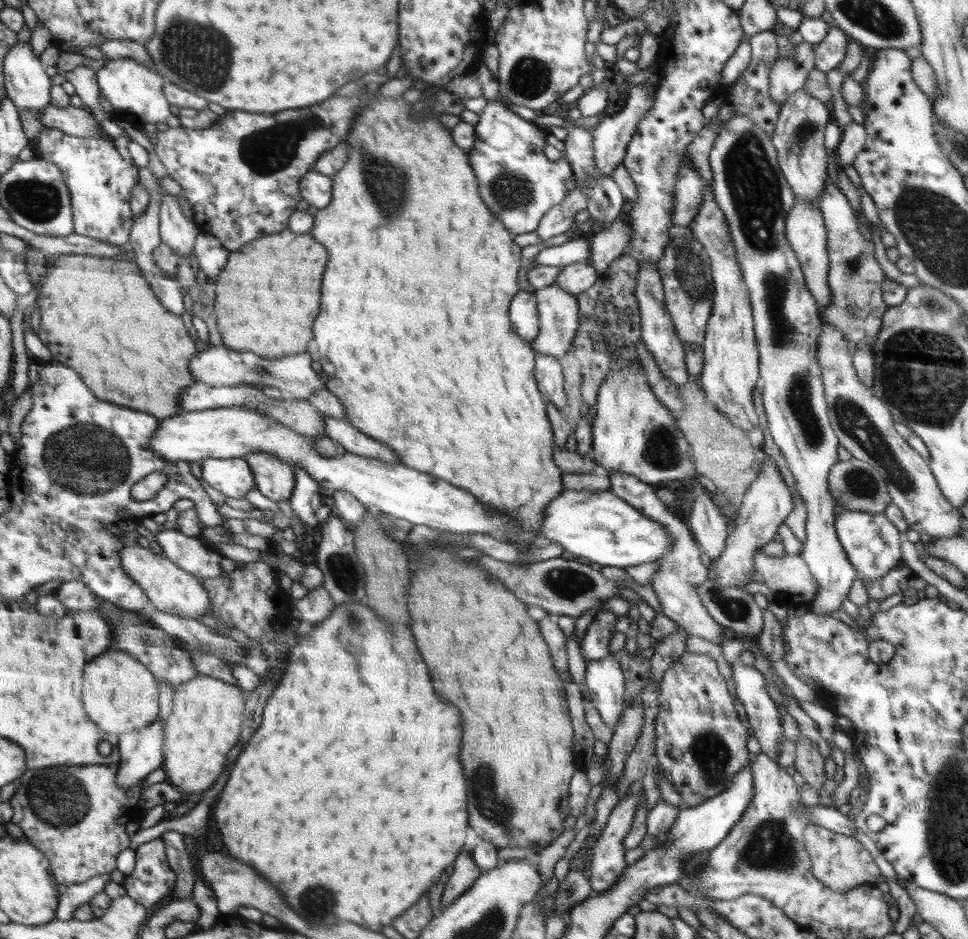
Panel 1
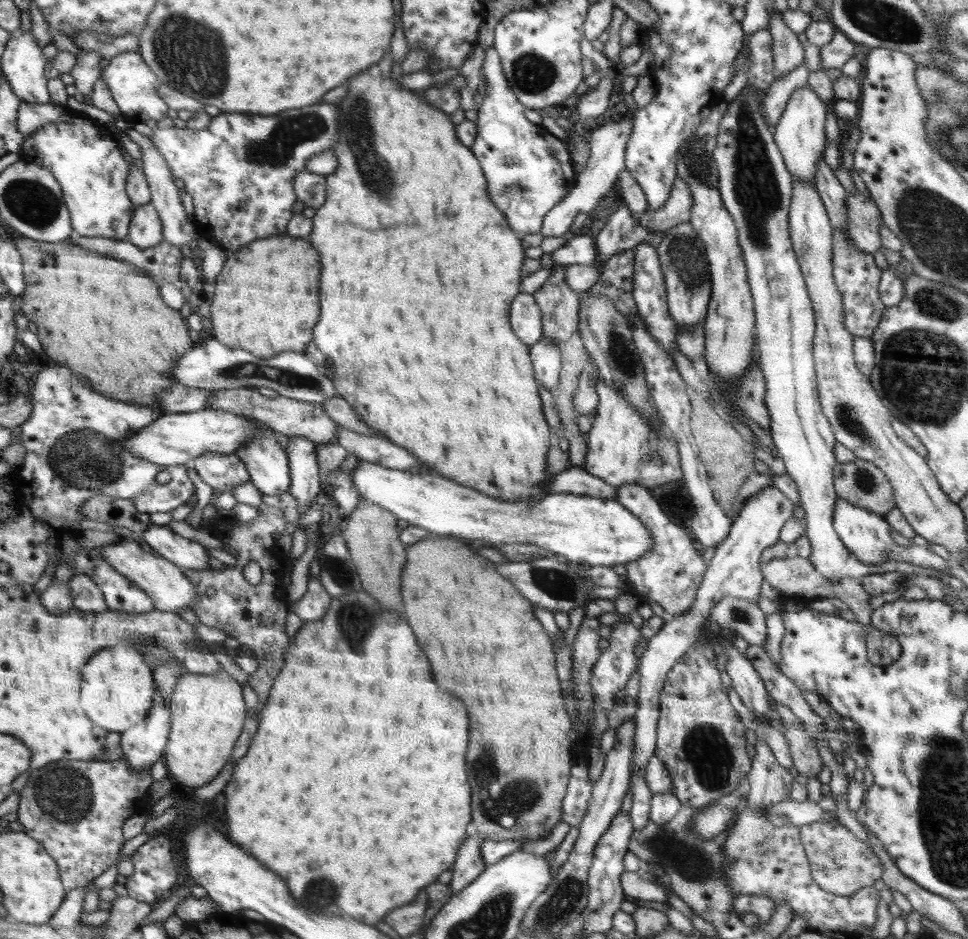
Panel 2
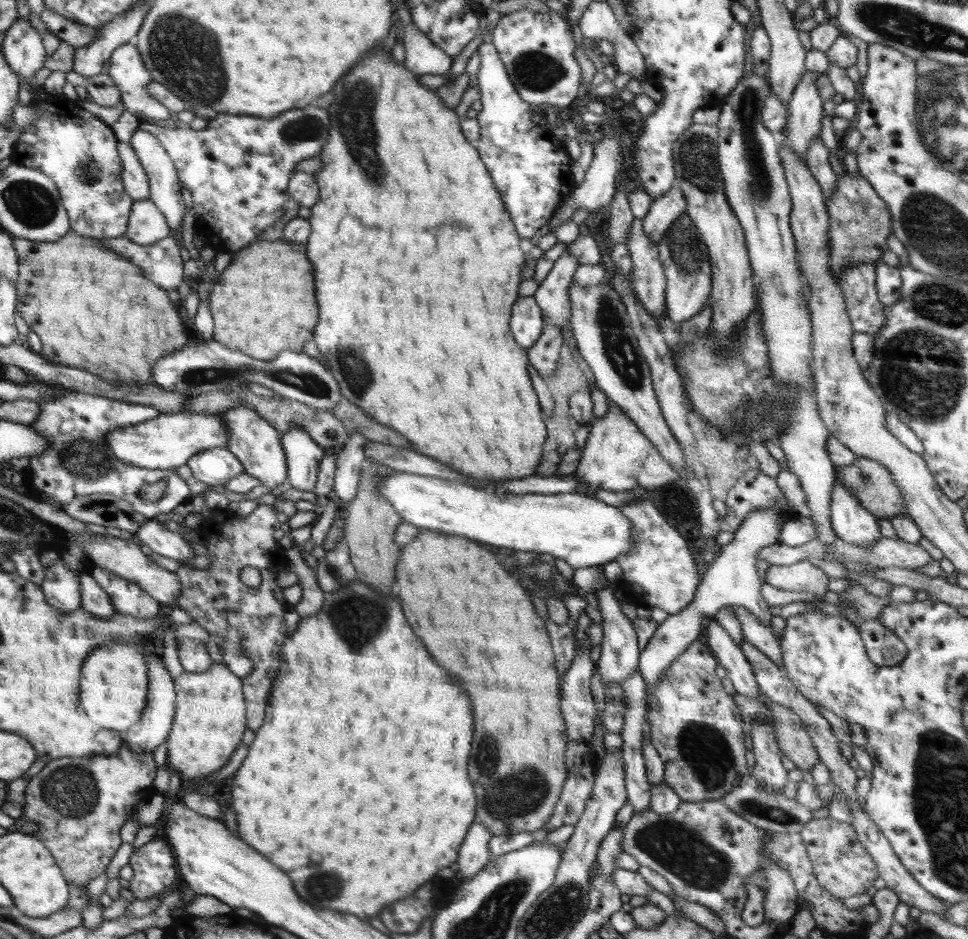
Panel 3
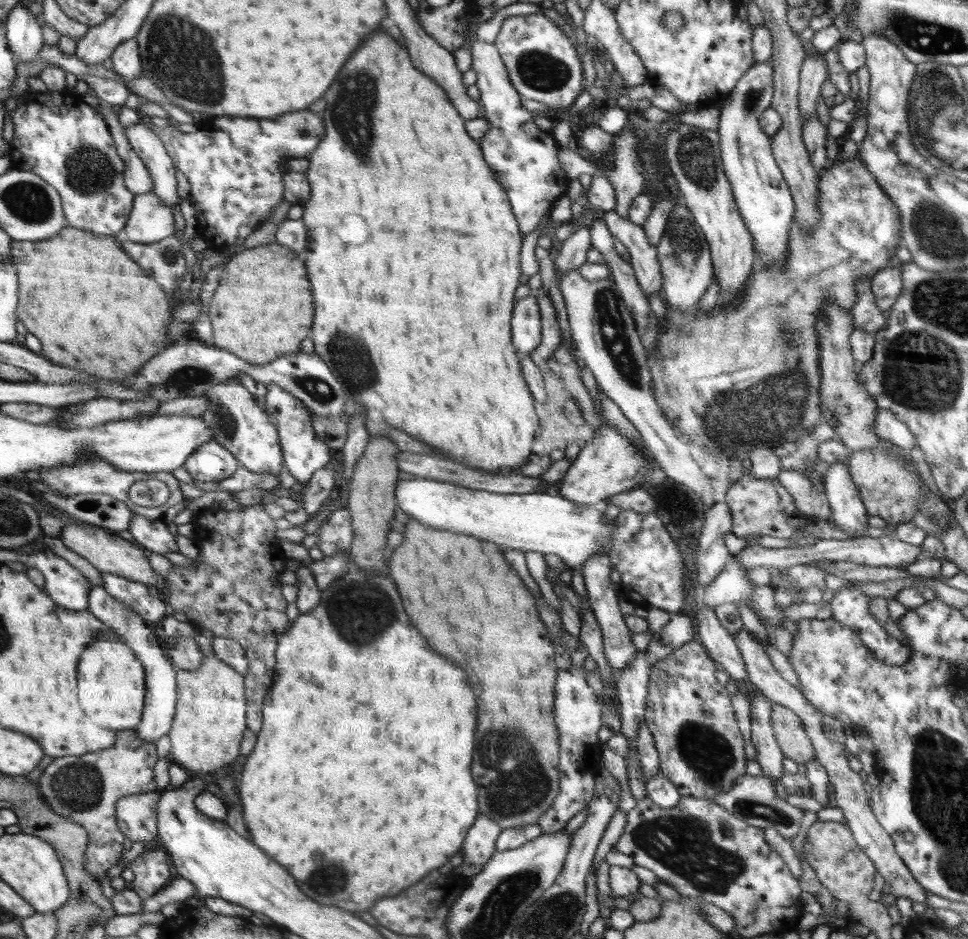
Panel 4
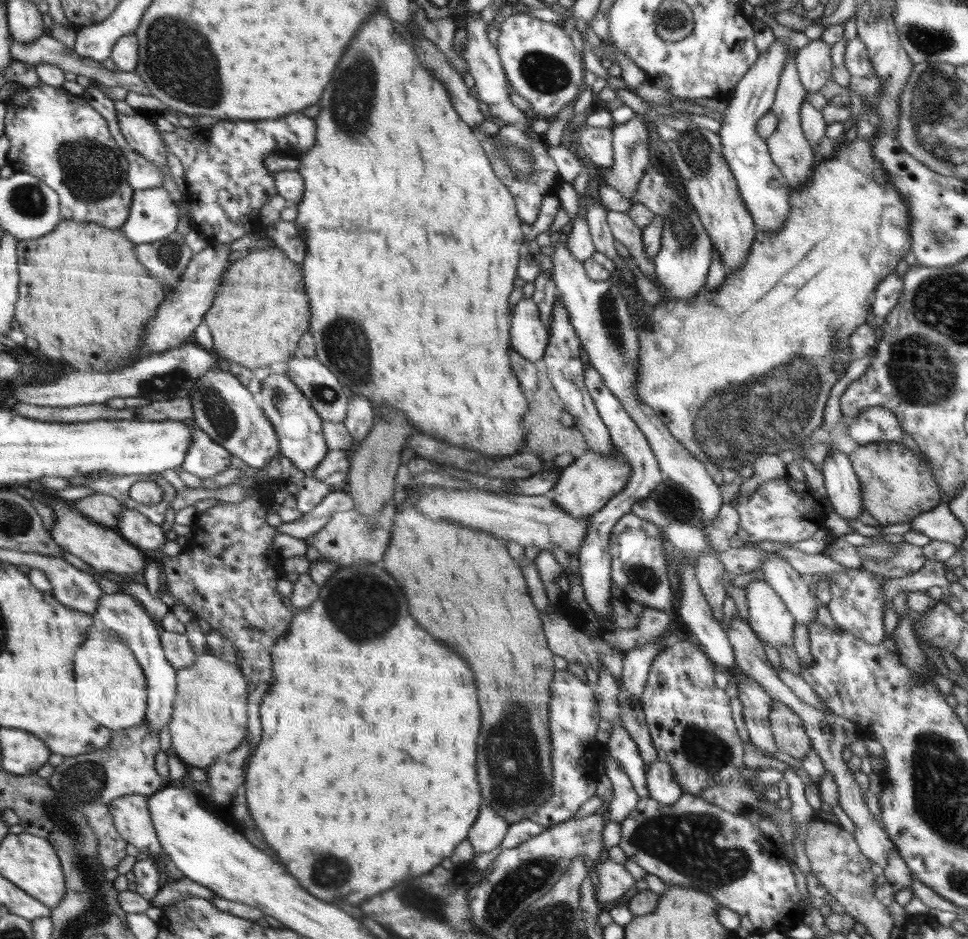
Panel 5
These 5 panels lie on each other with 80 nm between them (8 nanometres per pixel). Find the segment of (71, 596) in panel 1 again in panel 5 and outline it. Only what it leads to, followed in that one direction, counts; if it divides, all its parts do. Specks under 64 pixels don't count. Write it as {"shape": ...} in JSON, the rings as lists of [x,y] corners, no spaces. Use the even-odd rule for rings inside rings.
{"shape":[[[105,594],[100,598],[100,604],[92,614],[95,620],[104,624],[107,628],[114,630],[121,641],[125,642],[132,649],[134,656],[141,663],[146,676],[149,679],[149,709],[146,711],[147,726],[151,730],[160,732],[164,726],[171,722],[173,716],[174,694],[177,694],[177,672],[167,658],[164,658],[161,638],[158,638],[156,624],[148,618],[148,612],[142,607],[141,602],[134,597],[117,594]]]}

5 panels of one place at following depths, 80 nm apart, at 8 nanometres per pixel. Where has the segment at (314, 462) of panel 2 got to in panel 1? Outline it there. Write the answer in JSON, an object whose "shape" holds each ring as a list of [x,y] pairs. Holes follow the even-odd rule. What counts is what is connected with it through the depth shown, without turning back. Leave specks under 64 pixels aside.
{"shape":[[[294,466],[294,472],[295,490],[289,500],[293,514],[301,519],[306,528],[321,526],[314,517],[322,505],[320,485],[301,466]]]}

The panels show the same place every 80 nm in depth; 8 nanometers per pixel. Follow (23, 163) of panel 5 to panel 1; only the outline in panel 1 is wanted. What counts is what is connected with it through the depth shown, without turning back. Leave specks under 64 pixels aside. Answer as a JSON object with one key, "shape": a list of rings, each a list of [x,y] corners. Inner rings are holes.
{"shape":[[[48,127],[43,128],[36,143],[29,145],[34,150],[34,158],[53,162],[61,168],[71,192],[73,229],[108,244],[128,246],[134,221],[130,199],[132,189],[139,182],[139,168],[124,160],[114,143],[104,138],[77,138]]]}

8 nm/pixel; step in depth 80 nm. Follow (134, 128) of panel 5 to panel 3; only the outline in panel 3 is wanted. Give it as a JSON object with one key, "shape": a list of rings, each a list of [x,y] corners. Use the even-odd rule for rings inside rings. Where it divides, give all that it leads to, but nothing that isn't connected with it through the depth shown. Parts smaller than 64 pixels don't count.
{"shape":[[[136,129],[132,136],[130,144],[134,149],[136,156],[144,167],[146,176],[149,180],[149,199],[161,209],[162,214],[165,214],[166,221],[169,222],[169,236],[174,237],[175,232],[183,227],[183,218],[185,217],[185,205],[182,201],[181,185],[177,175],[176,167],[172,159],[160,142],[150,132],[146,130]]]}

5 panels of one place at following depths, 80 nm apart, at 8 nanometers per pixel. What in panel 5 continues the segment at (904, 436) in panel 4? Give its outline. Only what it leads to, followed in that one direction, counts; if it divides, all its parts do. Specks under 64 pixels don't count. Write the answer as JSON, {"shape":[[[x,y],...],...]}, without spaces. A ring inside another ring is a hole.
{"shape":[[[868,407],[850,419],[847,434],[859,445],[869,442],[892,441],[902,444],[904,431],[894,411],[882,407]]]}

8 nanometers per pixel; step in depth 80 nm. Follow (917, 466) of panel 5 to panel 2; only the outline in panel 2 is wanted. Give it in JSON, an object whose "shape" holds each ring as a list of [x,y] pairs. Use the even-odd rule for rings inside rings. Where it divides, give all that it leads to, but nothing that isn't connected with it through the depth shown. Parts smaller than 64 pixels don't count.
{"shape":[[[856,459],[852,462],[839,463],[833,468],[834,488],[837,498],[843,498],[850,504],[869,510],[879,515],[885,515],[895,507],[894,491],[886,475],[871,462]]]}

